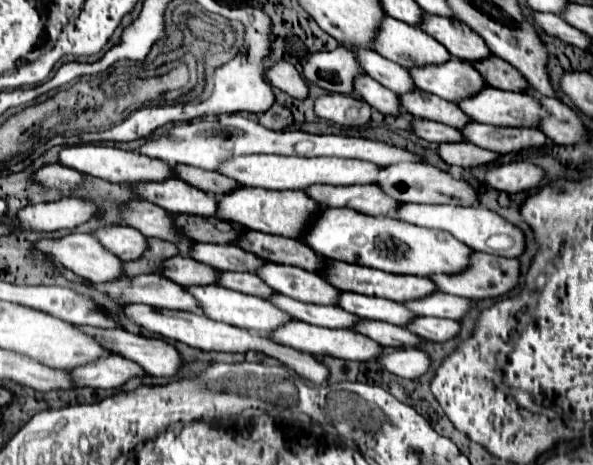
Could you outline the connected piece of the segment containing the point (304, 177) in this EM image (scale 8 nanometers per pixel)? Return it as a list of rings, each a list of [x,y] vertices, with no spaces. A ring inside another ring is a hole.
[[[239,156],[229,160],[217,172],[225,176],[233,176],[233,180],[243,186],[267,188],[267,190],[305,190],[313,184],[329,184],[329,186],[351,186],[351,184],[373,184],[379,180],[381,168],[373,162],[349,160],[349,158],[299,158],[299,156]]]

